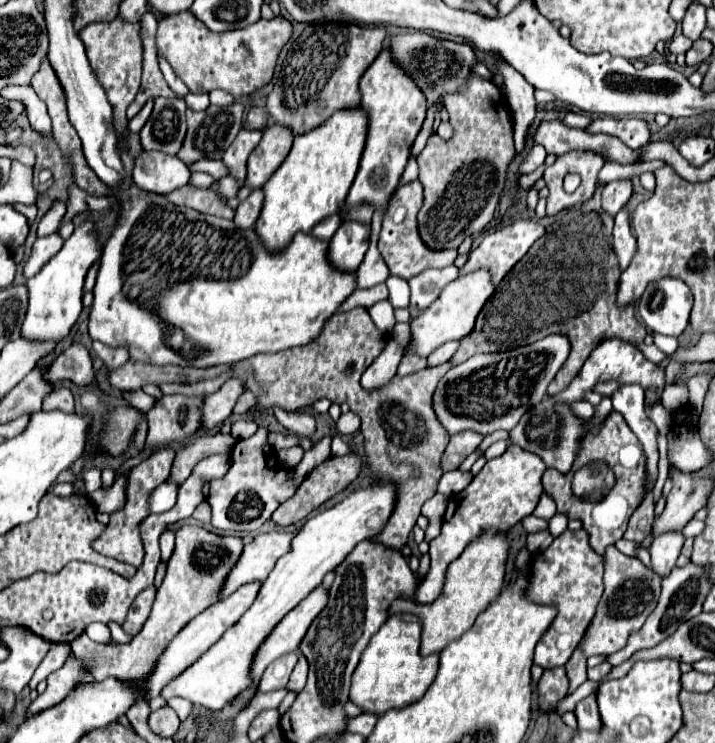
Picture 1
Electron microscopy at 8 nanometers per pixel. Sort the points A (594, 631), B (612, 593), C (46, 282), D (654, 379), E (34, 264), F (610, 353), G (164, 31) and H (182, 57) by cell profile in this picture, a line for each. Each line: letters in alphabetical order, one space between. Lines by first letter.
A B
C
D F
E
G H

